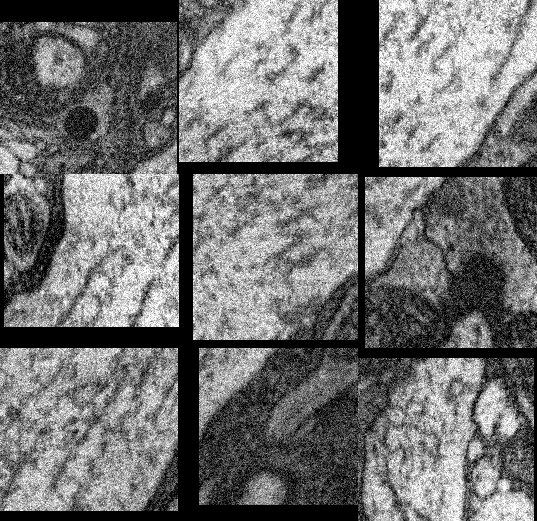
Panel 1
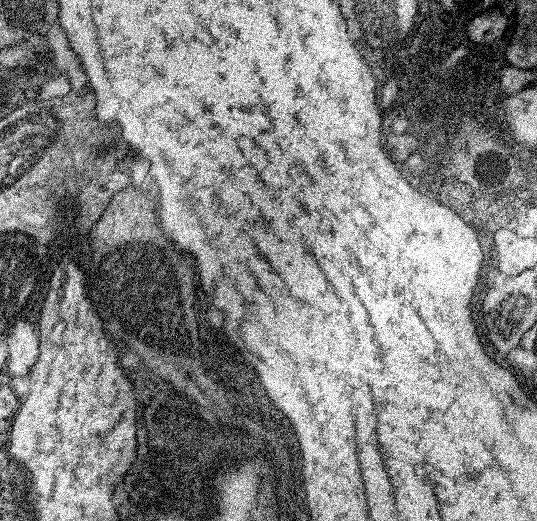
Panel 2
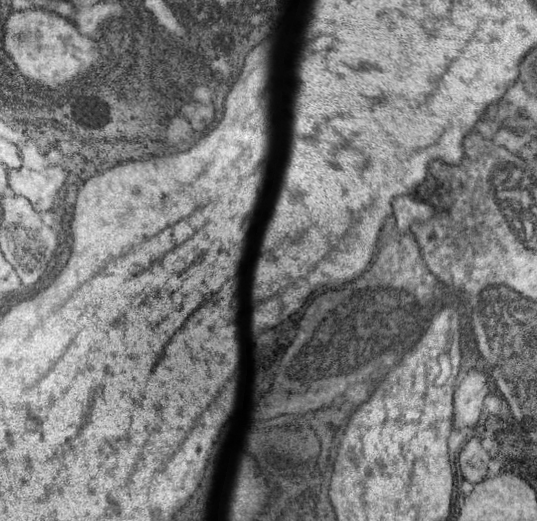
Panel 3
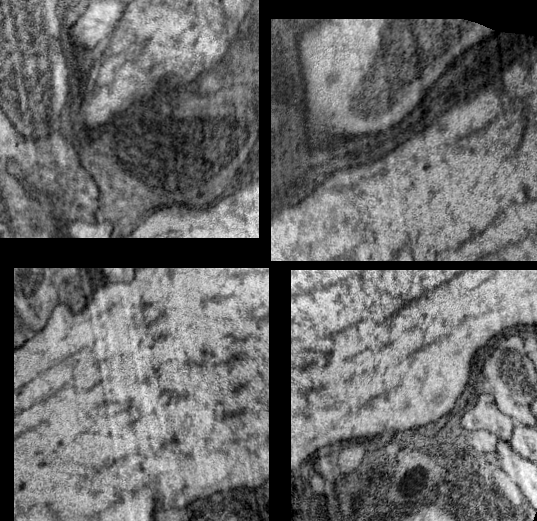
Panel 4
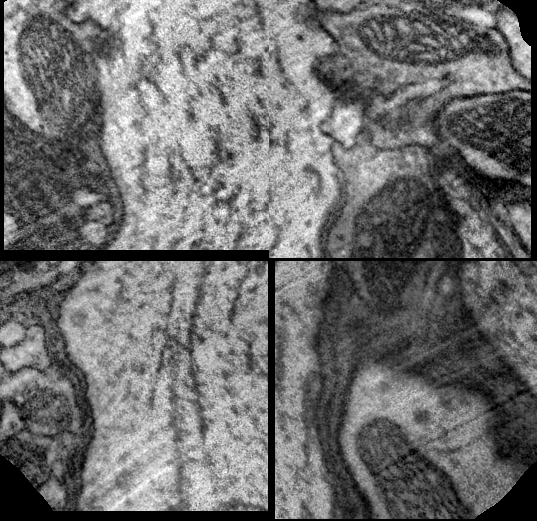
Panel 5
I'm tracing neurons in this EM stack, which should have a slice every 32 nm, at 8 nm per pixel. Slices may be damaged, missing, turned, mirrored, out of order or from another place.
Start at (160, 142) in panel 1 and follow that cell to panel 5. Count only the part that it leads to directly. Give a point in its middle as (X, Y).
(102, 213)

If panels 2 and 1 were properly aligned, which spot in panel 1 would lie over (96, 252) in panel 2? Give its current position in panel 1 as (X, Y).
(445, 305)

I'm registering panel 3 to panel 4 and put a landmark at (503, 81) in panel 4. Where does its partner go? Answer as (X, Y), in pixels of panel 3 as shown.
(156, 520)

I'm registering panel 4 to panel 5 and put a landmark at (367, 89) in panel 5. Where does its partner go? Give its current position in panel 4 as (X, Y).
(49, 231)

